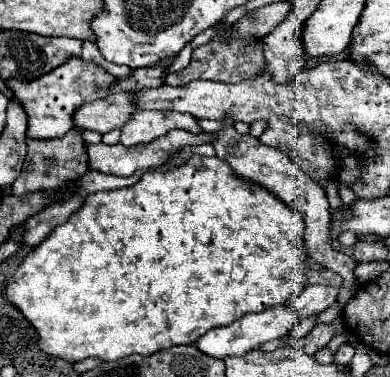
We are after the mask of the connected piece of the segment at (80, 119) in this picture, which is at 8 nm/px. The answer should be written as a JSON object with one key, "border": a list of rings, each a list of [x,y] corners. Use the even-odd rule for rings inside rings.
{"border":[[[121,91],[113,93],[107,99],[101,101],[91,101],[79,111],[75,111],[75,125],[83,129],[93,129],[99,133],[107,133],[111,129],[121,129],[127,119],[137,111],[135,103],[131,103],[131,91]]]}

